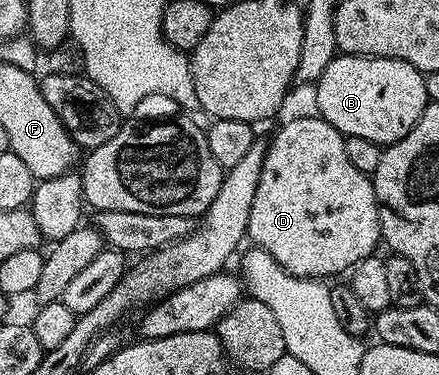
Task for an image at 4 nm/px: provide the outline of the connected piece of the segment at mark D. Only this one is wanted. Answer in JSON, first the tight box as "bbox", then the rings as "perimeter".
{"bbox":[249,114,382,280],"perimeter":[[[313,114],[306,115],[303,119],[290,119],[274,135],[274,140],[269,140],[264,157],[264,165],[260,173],[260,181],[256,185],[256,201],[252,201],[252,217],[250,218],[249,238],[253,246],[263,247],[289,275],[296,276],[297,279],[317,279],[325,280],[325,275],[338,275],[341,271],[349,272],[358,266],[361,259],[367,259],[369,255],[375,254],[380,247],[382,239],[382,223],[378,220],[378,199],[374,196],[374,185],[371,176],[364,174],[352,161],[348,161],[348,153],[344,153],[346,140],[338,130],[328,121],[321,117],[315,117]]]}

